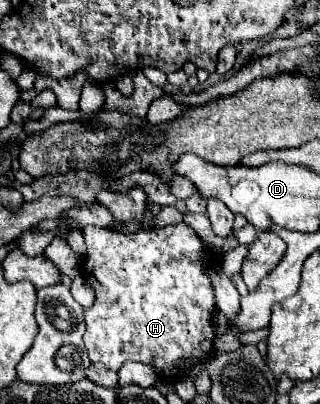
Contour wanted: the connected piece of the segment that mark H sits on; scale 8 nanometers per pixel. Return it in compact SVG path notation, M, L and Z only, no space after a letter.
M185 222L181 224L173 224L173 226L163 226L163 228L149 228L149 230L137 230L133 234L121 234L117 230L111 230L111 228L99 228L99 226L85 226L83 228L83 236L85 236L85 242L87 242L87 256L83 260L83 276L85 280L91 284L91 288L95 290L95 304L85 310L85 324L87 324L87 332L83 336L83 342L85 342L85 348L89 352L89 360L91 362L101 362L105 364L109 370L119 370L123 366L123 362L131 360L131 362L143 362L143 364L149 364L157 374L159 378L163 380L173 380L177 378L177 374L181 372L181 368L177 368L177 364L185 364L189 362L191 358L197 358L197 360L205 360L207 356L211 356L211 350L213 350L213 338L215 338L215 330L213 330L213 324L211 324L211 318L213 318L213 310L215 310L215 294L213 294L213 286L209 282L209 276L207 276L207 268L215 264L215 256L207 254L205 248L203 248L203 242L201 238L197 236L197 232L193 228L189 228Z

